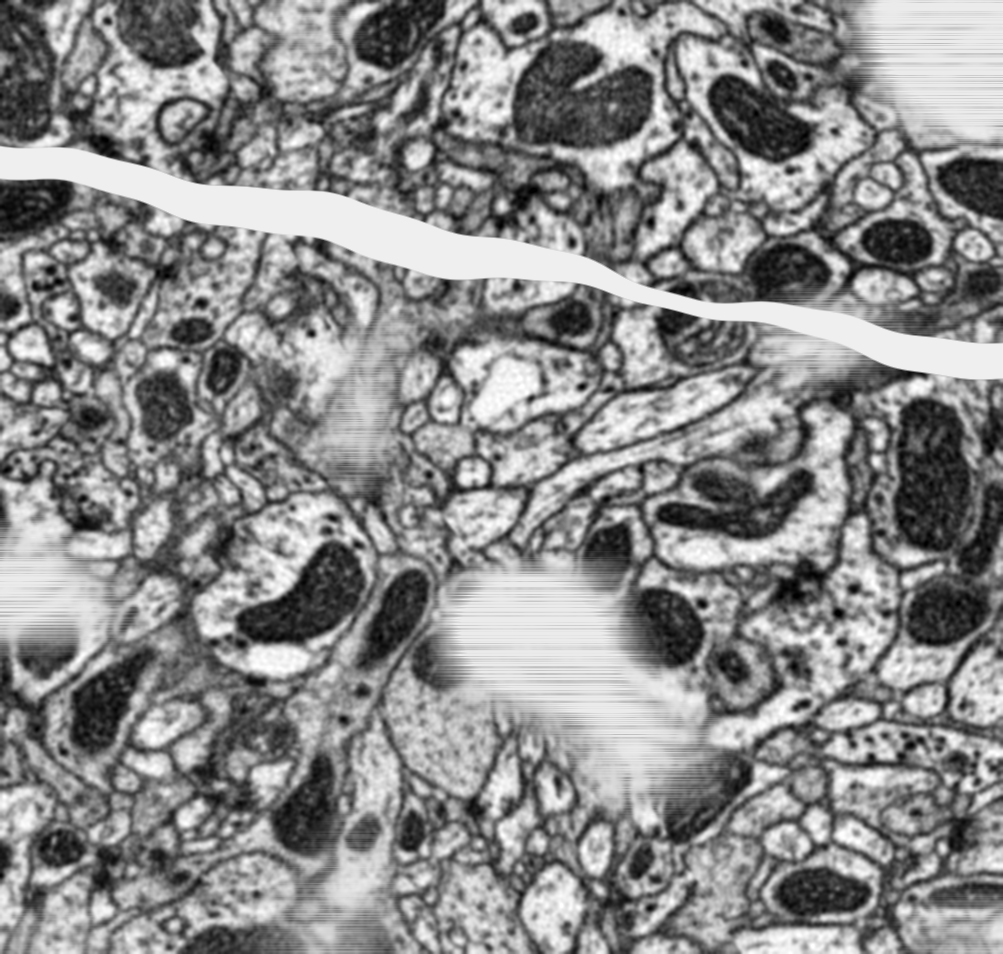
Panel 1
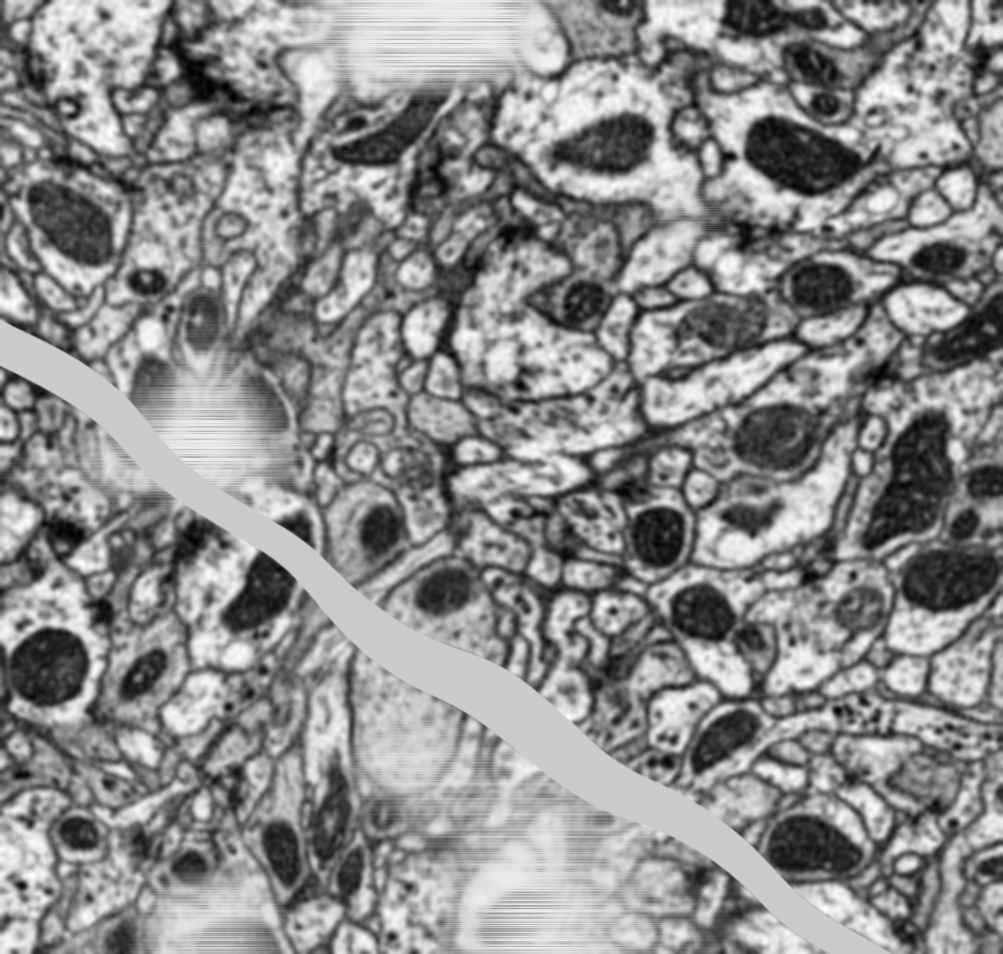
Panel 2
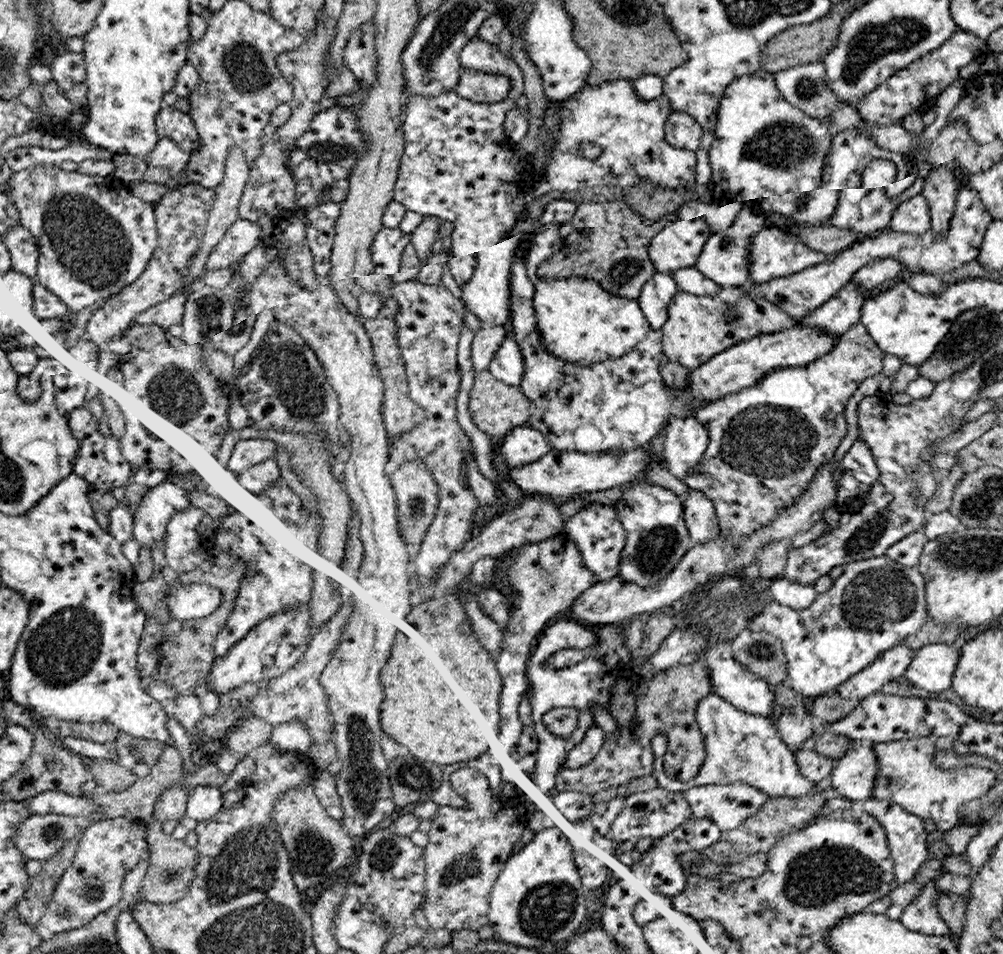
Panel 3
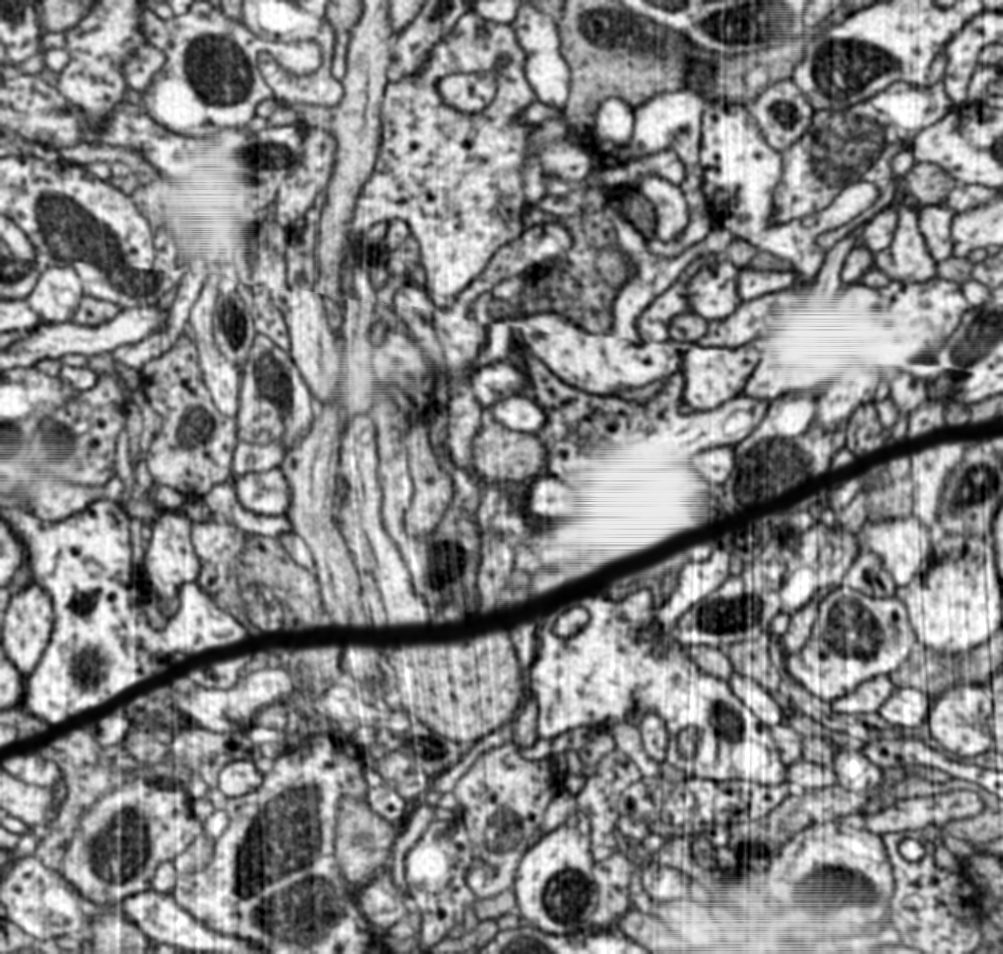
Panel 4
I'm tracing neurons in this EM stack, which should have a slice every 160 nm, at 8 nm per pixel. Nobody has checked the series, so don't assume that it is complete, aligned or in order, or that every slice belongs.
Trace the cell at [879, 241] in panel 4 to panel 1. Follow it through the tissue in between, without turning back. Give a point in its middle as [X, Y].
[873, 195]

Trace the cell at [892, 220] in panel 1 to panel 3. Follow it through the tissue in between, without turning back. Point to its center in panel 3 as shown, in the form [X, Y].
[797, 296]

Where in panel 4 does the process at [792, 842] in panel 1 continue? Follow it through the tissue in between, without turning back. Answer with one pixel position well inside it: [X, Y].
[631, 657]

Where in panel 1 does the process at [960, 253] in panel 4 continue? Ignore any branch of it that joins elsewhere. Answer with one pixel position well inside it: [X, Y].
[973, 245]

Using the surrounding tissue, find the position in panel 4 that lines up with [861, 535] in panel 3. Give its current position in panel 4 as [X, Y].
[836, 550]

